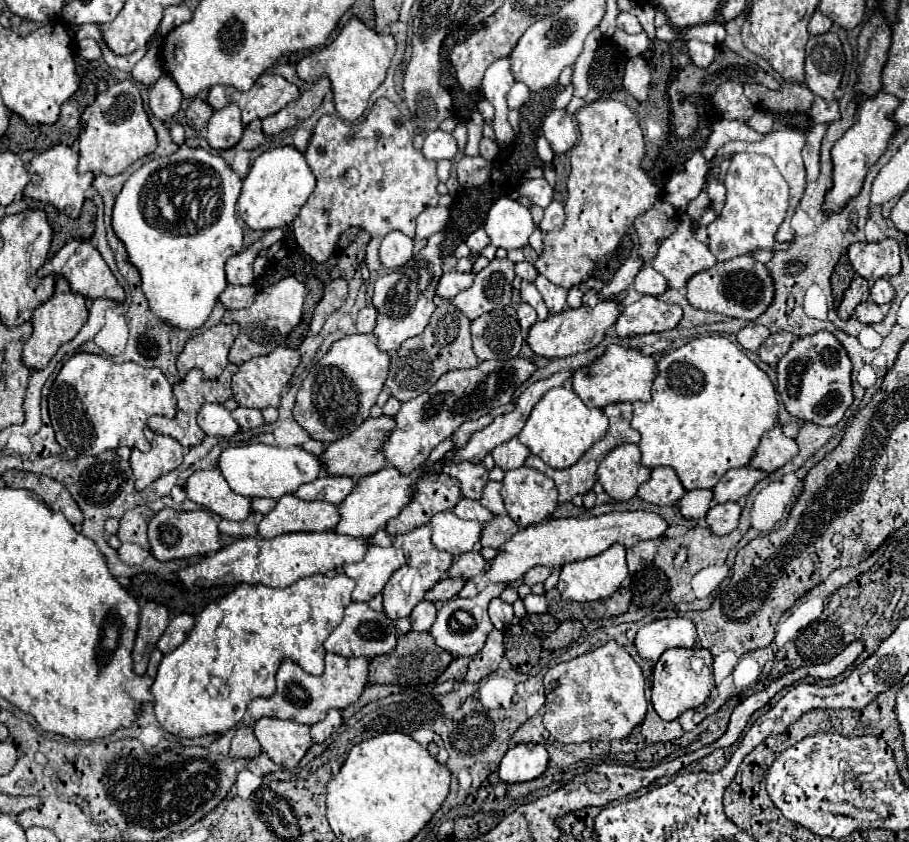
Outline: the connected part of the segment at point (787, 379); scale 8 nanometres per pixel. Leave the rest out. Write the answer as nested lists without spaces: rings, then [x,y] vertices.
[[[827,331],[799,337],[777,365],[777,391],[785,409],[803,421],[817,425],[837,425],[853,401],[851,361],[841,343]]]

